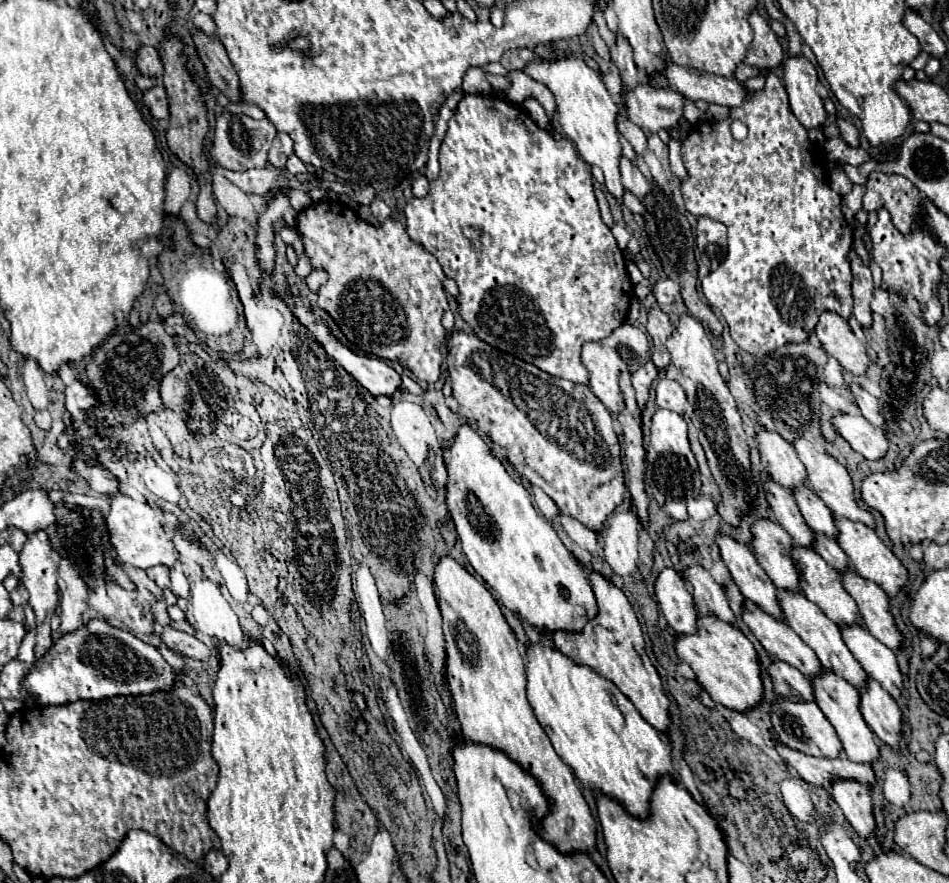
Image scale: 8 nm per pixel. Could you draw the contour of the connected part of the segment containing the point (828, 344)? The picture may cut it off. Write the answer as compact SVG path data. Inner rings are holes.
M823 313L815 333L827 355L835 357L845 371L853 375L865 375L869 357L865 347L855 339L847 321L843 321L837 313Z

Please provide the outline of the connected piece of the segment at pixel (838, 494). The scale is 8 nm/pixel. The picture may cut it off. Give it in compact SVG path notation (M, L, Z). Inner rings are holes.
M799 439L795 441L795 449L797 449L797 455L801 459L801 463L807 467L807 473L809 473L809 489L815 491L823 503L837 515L837 517L845 517L845 519L851 519L851 521L857 521L857 523L863 523L871 529L875 529L875 517L871 515L871 511L863 509L857 505L855 501L855 489L853 489L853 483L851 483L851 477L847 473L847 469L837 461L833 459L829 453L825 451L819 451L813 443L805 441L805 439Z

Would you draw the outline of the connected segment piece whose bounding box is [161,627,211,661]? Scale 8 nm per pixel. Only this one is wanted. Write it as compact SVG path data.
M165 627L161 631L161 639L167 643L167 647L183 657L193 657L193 659L201 659L201 661L209 661L211 659L211 649L199 641L195 635L177 631L173 627Z

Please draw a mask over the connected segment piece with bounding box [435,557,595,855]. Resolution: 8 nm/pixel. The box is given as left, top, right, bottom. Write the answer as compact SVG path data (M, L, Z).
M443 557L437 563L435 587L447 639L447 689L451 691L463 737L471 743L503 751L537 779L549 799L549 813L541 819L541 837L545 841L565 855L573 851L589 853L595 847L595 819L581 795L577 779L555 753L525 697L523 657L497 601L483 583L451 557Z

